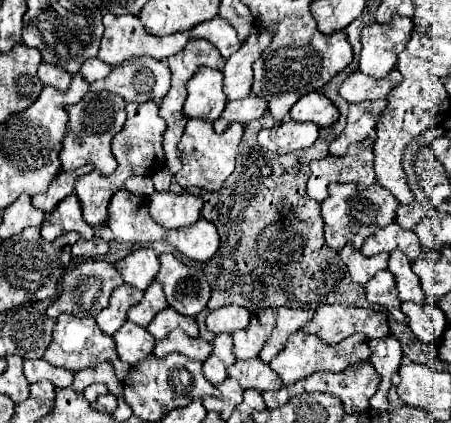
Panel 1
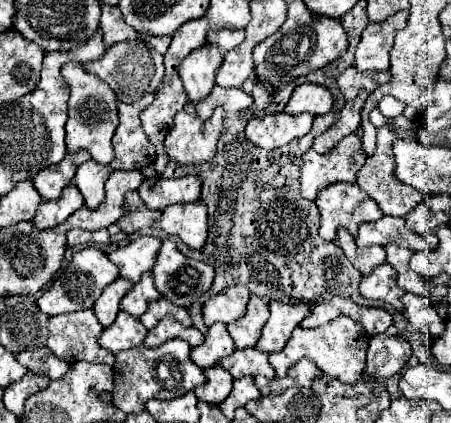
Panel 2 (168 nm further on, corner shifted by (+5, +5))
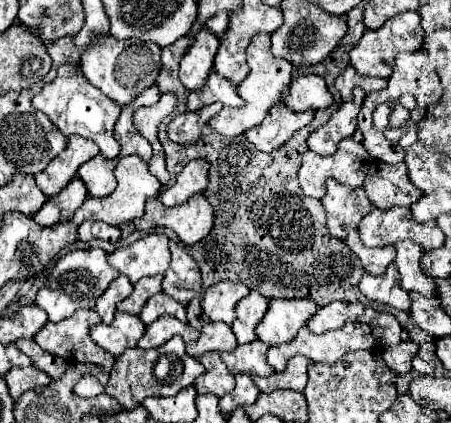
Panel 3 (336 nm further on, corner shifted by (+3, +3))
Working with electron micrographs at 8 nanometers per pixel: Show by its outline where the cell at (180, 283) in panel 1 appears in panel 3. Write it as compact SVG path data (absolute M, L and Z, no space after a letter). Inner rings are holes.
M170 241L170 253L172 253L172 263L164 273L162 291L172 299L180 301L182 305L188 305L194 297L202 295L200 269L196 261L176 241Z

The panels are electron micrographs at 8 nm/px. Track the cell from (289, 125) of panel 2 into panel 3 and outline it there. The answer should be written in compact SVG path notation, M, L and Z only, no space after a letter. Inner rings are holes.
M284 103L274 107L274 111L268 111L266 119L248 129L244 135L250 143L254 143L260 151L270 153L284 145L298 129L306 127L314 119L314 111L302 111L294 113Z

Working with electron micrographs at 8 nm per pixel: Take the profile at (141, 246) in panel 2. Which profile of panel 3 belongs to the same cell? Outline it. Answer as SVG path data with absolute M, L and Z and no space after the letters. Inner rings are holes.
M160 233L146 235L144 239L110 253L108 263L132 283L138 283L146 275L164 273L170 265L168 237Z

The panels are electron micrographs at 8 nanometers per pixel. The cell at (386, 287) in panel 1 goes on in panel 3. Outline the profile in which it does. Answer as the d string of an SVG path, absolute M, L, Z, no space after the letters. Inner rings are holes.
M394 263L388 265L382 275L364 273L358 287L360 287L362 295L366 295L372 301L380 301L380 303L390 305L398 311L410 311L412 301L410 301L408 293L398 283L398 269Z

